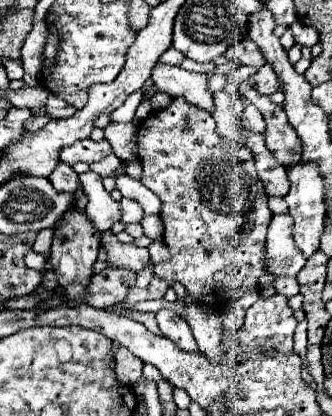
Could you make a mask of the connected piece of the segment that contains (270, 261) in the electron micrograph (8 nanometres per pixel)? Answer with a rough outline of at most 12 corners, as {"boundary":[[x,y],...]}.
{"boundary":[[292,215],[272,217],[264,267],[296,277],[304,255],[292,241]]}

